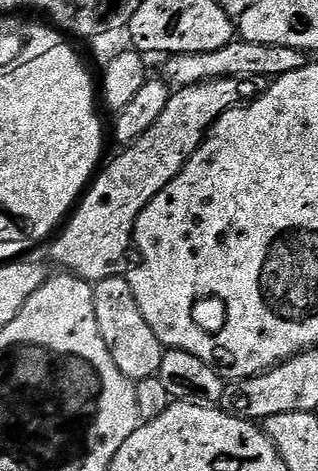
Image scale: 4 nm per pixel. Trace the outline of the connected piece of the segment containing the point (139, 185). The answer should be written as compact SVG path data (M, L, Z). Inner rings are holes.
M255 77L209 79L205 83L176 88L155 125L151 125L143 137L121 149L109 164L106 162L105 171L103 167L96 172L63 230L48 244L50 257L61 266L58 268L78 279L88 279L94 285L121 275L121 262L128 257L129 251L131 255L134 246L133 230L139 213L143 213L149 202L180 173L183 165L187 165L217 118L242 101L256 99L266 86L266 79Z

